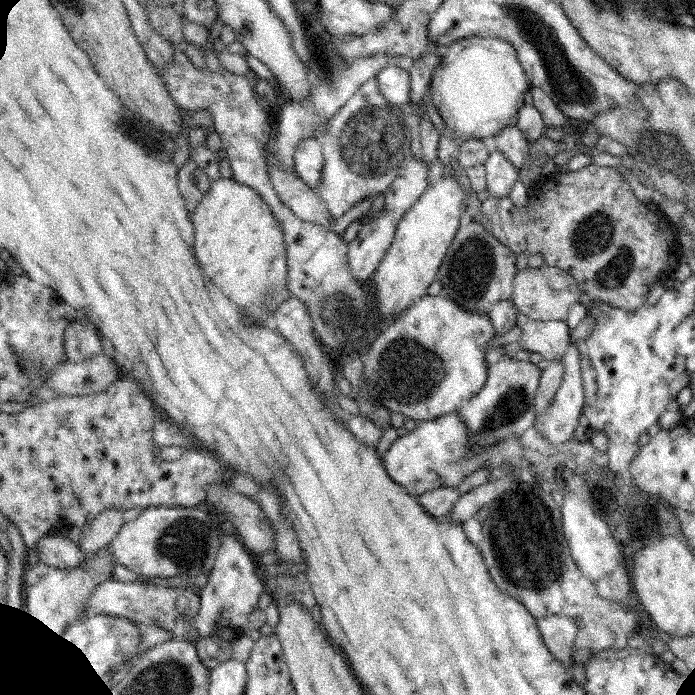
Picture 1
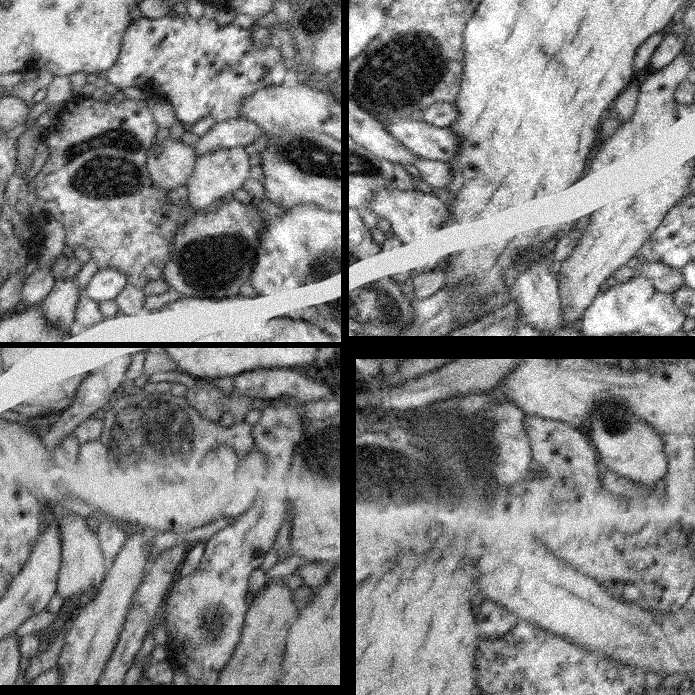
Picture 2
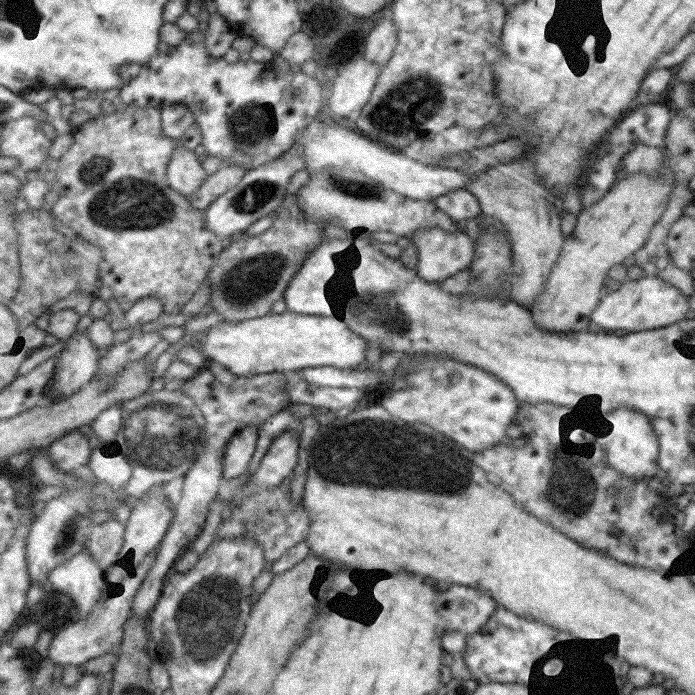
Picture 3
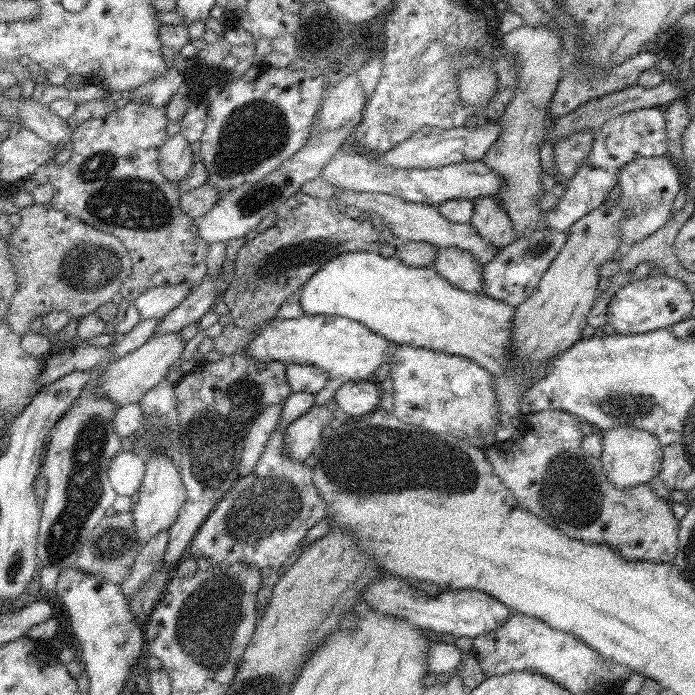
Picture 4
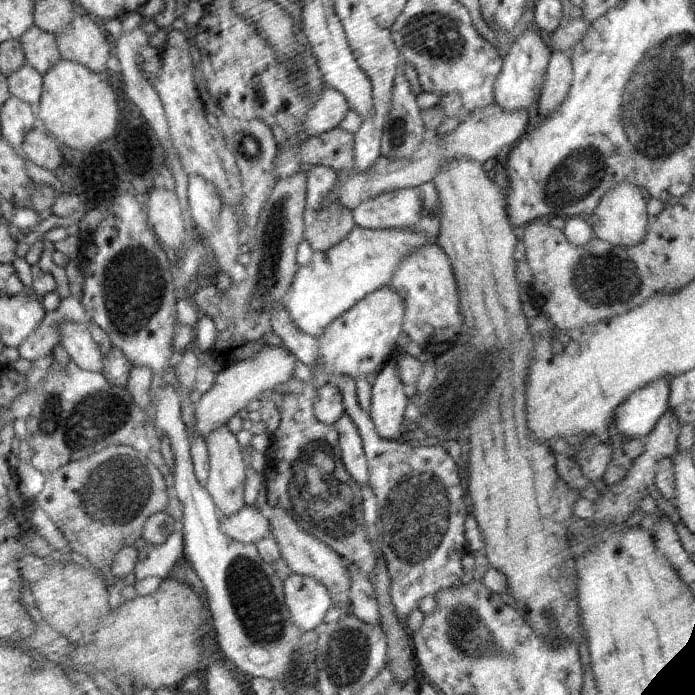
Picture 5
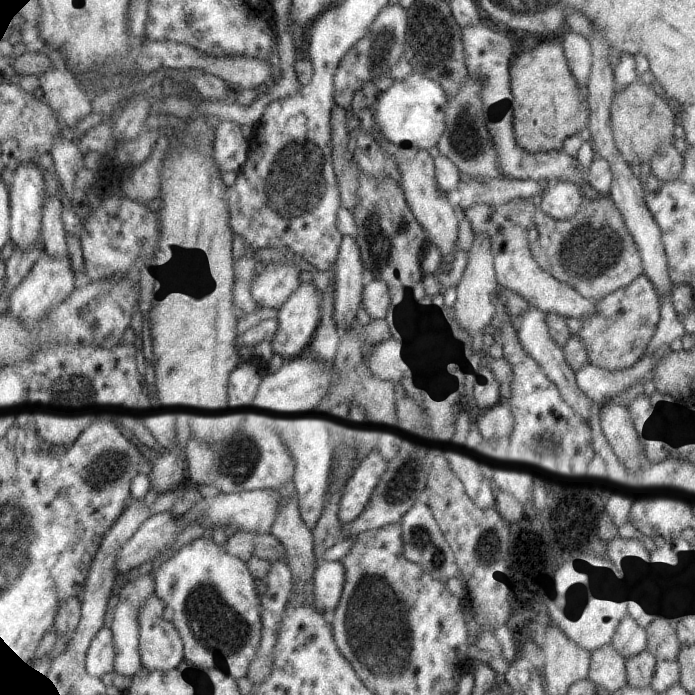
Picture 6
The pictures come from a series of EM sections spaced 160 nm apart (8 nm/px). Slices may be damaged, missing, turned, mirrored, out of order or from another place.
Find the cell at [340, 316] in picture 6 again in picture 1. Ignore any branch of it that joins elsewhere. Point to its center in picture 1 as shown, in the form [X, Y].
[309, 161]

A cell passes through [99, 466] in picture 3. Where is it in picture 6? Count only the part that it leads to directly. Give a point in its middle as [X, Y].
[412, 113]

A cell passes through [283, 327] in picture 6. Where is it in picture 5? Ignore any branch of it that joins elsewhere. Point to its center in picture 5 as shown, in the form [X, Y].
[388, 403]

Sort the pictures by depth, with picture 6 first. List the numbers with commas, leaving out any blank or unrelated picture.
6, 5, 4, 3, 2, 1

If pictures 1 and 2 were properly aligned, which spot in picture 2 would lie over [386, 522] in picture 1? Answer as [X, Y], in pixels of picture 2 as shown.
[465, 199]

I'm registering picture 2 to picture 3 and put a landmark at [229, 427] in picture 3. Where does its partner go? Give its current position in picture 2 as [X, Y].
[219, 426]

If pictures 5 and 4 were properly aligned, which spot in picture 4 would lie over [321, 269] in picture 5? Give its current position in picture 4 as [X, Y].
[389, 276]

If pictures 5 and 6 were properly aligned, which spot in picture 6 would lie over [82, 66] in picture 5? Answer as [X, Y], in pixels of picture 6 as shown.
[578, 654]

